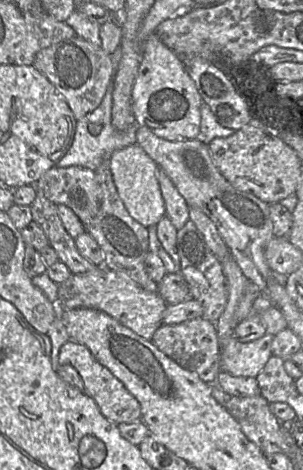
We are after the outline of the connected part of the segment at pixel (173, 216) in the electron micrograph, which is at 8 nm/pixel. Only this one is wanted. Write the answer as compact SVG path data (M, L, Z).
M160 167L157 170L157 179L165 204L166 216L179 230L190 220L189 206L174 183Z

